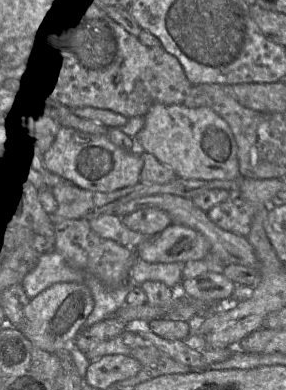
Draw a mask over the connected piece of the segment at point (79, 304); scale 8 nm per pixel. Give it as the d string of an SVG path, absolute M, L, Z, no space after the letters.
M55 283L31 299L24 311L24 335L36 347L55 354L59 350L68 350L76 346L78 333L85 328L91 315L94 300L90 289L80 283Z

